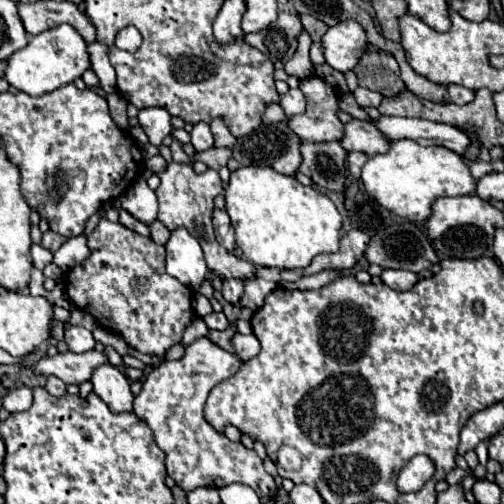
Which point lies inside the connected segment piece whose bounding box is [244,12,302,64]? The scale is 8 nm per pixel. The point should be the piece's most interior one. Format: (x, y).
(278, 42)

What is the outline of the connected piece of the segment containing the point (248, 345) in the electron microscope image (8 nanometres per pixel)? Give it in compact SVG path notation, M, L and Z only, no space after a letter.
M236 332L236 334L230 338L230 342L232 342L232 346L234 346L234 352L236 352L242 360L248 360L248 358L252 358L252 356L256 356L256 354L260 352L260 342L258 342L258 338L256 338L254 334L242 336L242 334Z

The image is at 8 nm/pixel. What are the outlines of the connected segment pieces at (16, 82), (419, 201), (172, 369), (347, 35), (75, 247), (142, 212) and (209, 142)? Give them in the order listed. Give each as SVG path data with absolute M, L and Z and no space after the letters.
M60 24L50 30L44 30L38 36L32 36L24 48L16 50L6 62L4 78L10 86L28 96L44 96L64 84L74 82L88 68L90 58L86 52L86 42L80 38L80 34L76 34L76 30L72 30L72 26Z
M412 140L390 142L390 148L384 154L368 156L360 180L368 196L372 196L382 208L412 222L428 220L428 214L432 214L430 206L436 198L474 194L476 188L468 164L456 152L444 146L420 146Z
M198 338L186 348L186 354L180 360L152 368L140 394L134 396L134 414L152 430L158 448L166 454L168 476L184 492L200 486L222 488L234 482L250 486L258 496L276 492L274 478L264 470L256 452L244 448L244 444L234 444L224 434L212 430L202 414L208 390L236 374L240 364L242 360L236 354L222 350L208 338Z
M356 20L338 22L322 36L322 52L326 64L338 72L348 72L366 50L366 34Z
M76 236L70 238L68 242L64 242L60 246L60 250L54 252L54 264L62 270L68 272L70 268L74 268L76 264L80 264L82 260L86 260L88 256L88 246L86 246L86 236Z
M144 178L132 182L132 186L120 196L122 208L128 210L136 220L144 224L152 224L158 216L158 202L154 190L148 188Z
M198 122L194 126L194 130L192 130L190 136L192 136L192 144L194 144L194 148L198 152L208 150L208 148L214 146L214 138L212 138L212 132L210 132L210 124L206 124L206 122Z

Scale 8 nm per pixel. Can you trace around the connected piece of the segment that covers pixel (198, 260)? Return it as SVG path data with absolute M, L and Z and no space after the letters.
M174 230L170 234L166 244L166 272L192 290L196 290L208 274L202 248L186 230Z

